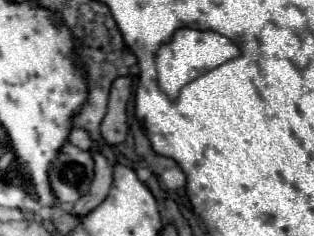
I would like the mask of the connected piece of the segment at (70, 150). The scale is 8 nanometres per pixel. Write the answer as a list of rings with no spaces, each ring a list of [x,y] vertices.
[[[63,143],[59,155],[49,165],[49,183],[57,203],[75,203],[91,183],[93,157],[71,143]]]

